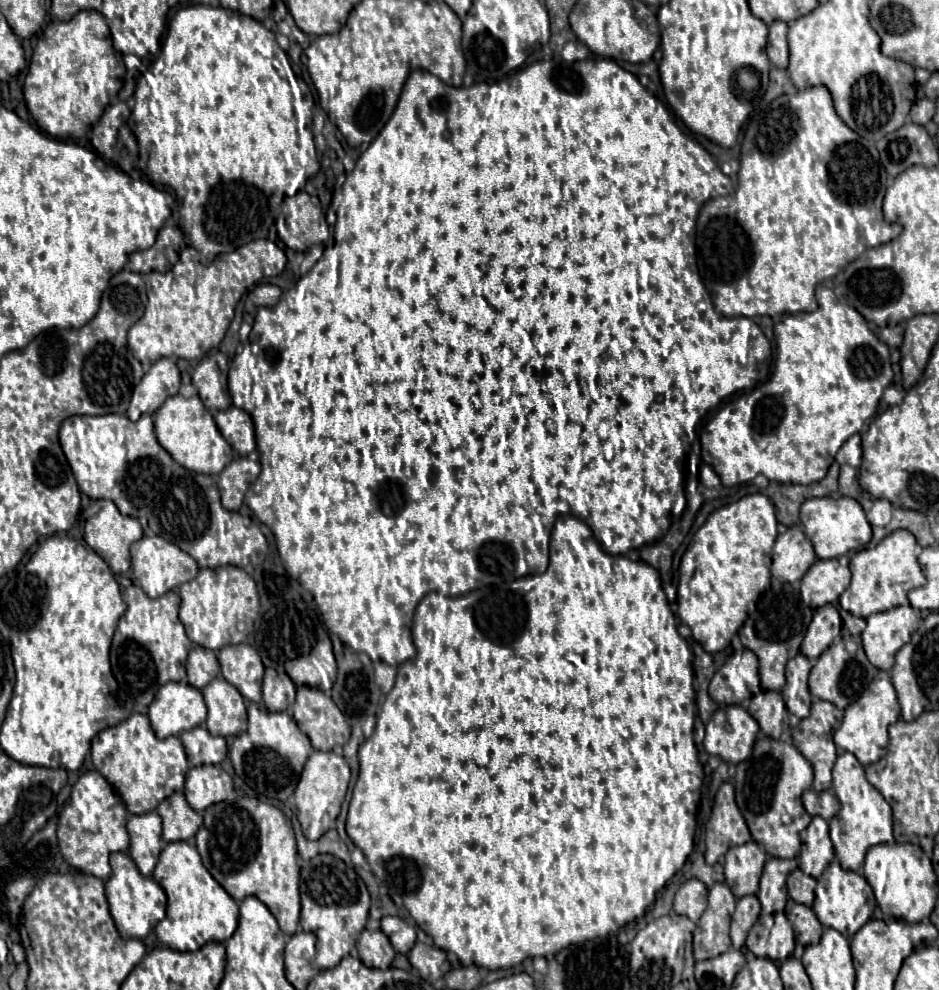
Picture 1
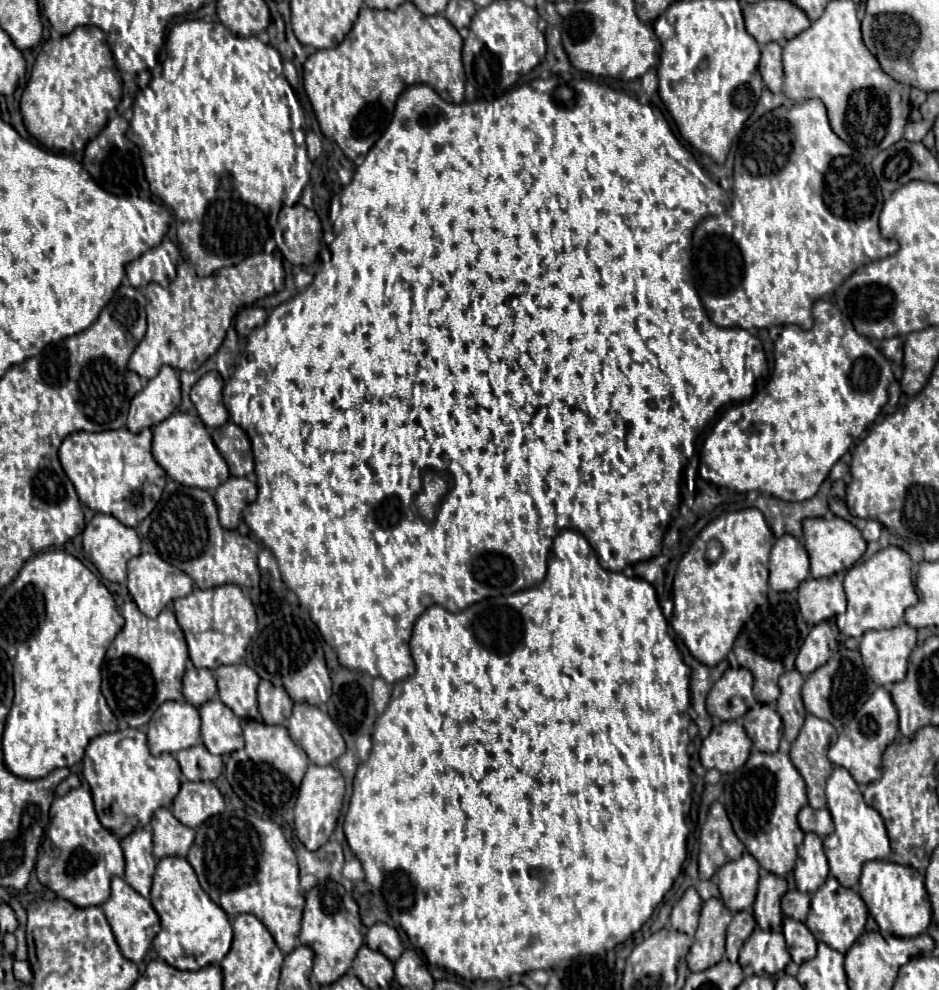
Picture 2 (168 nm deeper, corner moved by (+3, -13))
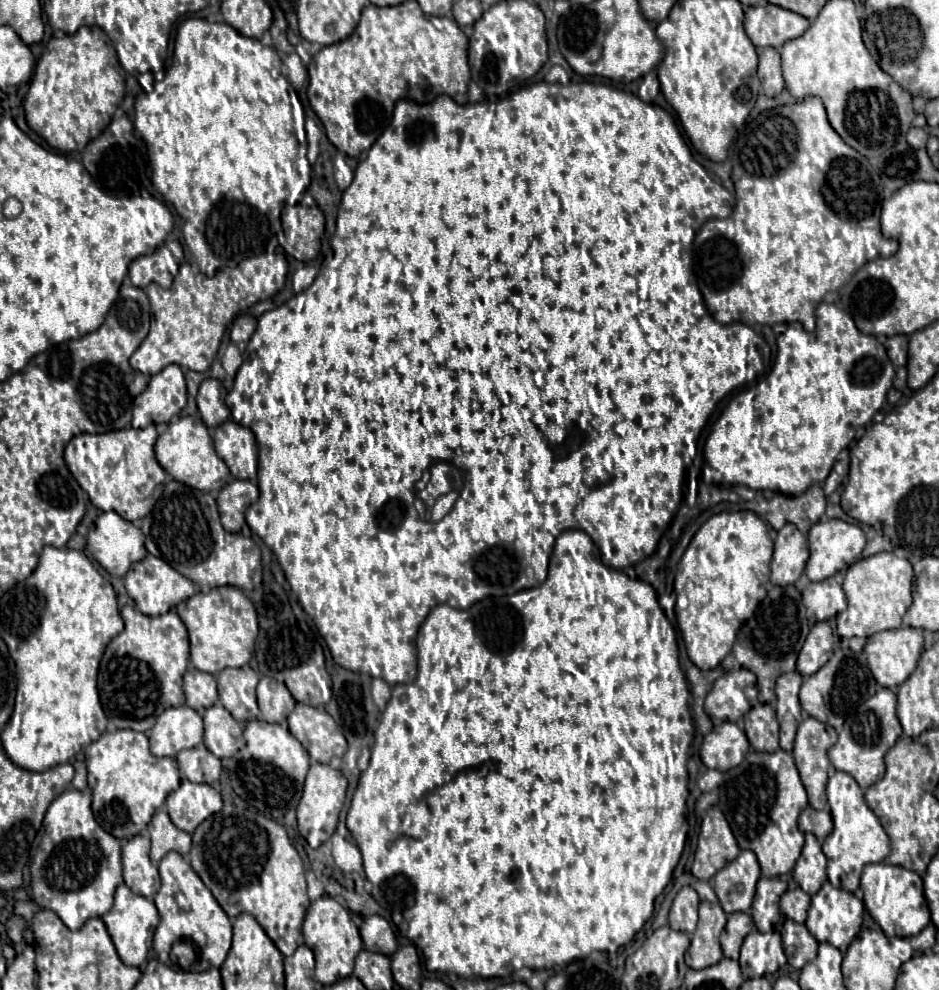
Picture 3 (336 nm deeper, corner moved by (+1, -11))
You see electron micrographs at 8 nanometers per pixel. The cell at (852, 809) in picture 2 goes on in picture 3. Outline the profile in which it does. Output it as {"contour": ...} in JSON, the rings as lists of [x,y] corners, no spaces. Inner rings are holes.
{"contour":[[[835,771],[828,778],[826,795],[835,825],[823,843],[823,853],[827,857],[827,877],[831,885],[853,893],[859,887],[863,867],[867,863],[881,863],[889,855],[889,837],[875,813],[871,813],[871,809],[867,807],[863,791],[851,775]]]}

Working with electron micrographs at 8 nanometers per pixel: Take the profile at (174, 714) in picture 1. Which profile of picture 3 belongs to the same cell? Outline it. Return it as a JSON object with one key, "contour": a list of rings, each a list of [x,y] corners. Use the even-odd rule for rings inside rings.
{"contour":[[[187,705],[171,707],[159,715],[159,721],[147,735],[155,757],[175,757],[179,751],[203,741],[203,719]]]}

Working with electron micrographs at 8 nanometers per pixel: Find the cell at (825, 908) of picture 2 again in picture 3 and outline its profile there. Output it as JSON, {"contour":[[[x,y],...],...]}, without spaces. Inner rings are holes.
{"contour":[[[825,881],[819,893],[811,897],[811,907],[807,911],[805,925],[819,943],[831,943],[841,953],[845,953],[849,943],[857,937],[861,929],[861,915],[863,915],[863,903],[853,893],[843,893],[843,889],[835,889],[829,881]]]}

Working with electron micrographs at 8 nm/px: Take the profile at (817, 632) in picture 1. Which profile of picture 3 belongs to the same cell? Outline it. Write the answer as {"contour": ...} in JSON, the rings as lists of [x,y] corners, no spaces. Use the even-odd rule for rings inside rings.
{"contour":[[[827,621],[817,623],[807,635],[807,641],[804,642],[803,649],[797,657],[797,671],[803,677],[813,675],[829,661],[831,653],[833,653],[832,628]]]}

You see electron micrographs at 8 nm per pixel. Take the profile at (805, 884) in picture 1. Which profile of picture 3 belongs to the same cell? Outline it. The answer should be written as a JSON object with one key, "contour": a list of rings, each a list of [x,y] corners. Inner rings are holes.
{"contour":[[[797,887],[793,891],[783,893],[783,897],[781,897],[781,913],[785,917],[797,921],[797,923],[805,923],[809,903],[811,903],[811,897]]]}

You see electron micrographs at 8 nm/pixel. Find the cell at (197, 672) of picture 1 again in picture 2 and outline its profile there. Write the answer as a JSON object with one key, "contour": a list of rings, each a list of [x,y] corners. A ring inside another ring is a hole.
{"contour":[[[189,663],[183,677],[183,695],[187,703],[195,707],[213,699],[217,695],[217,683],[213,673],[209,669],[199,669]]]}

